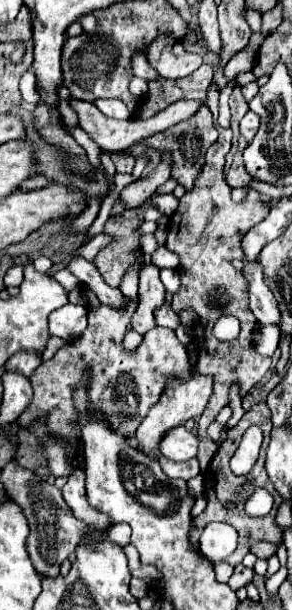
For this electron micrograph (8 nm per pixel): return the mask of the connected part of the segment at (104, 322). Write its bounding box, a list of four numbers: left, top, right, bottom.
[17,297,191,441]

